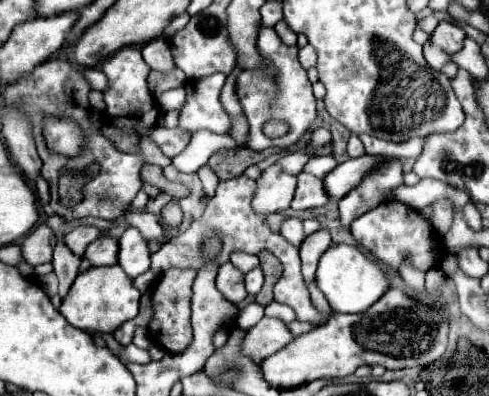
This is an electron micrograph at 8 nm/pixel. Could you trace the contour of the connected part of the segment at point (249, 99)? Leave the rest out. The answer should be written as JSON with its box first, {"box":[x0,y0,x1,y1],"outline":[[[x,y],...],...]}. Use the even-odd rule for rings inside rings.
{"box":[238,26,316,150],"outline":[[[262,26],[258,34],[258,50],[264,60],[272,64],[274,74],[268,74],[264,70],[244,70],[238,78],[238,94],[242,110],[250,124],[250,142],[248,148],[252,150],[266,150],[266,148],[288,148],[296,144],[314,124],[316,120],[316,100],[312,96],[312,84],[306,76],[306,70],[298,62],[298,48],[286,46],[274,28]],[[270,118],[284,120],[290,124],[290,132],[280,140],[270,140],[262,134],[262,124]]]}

